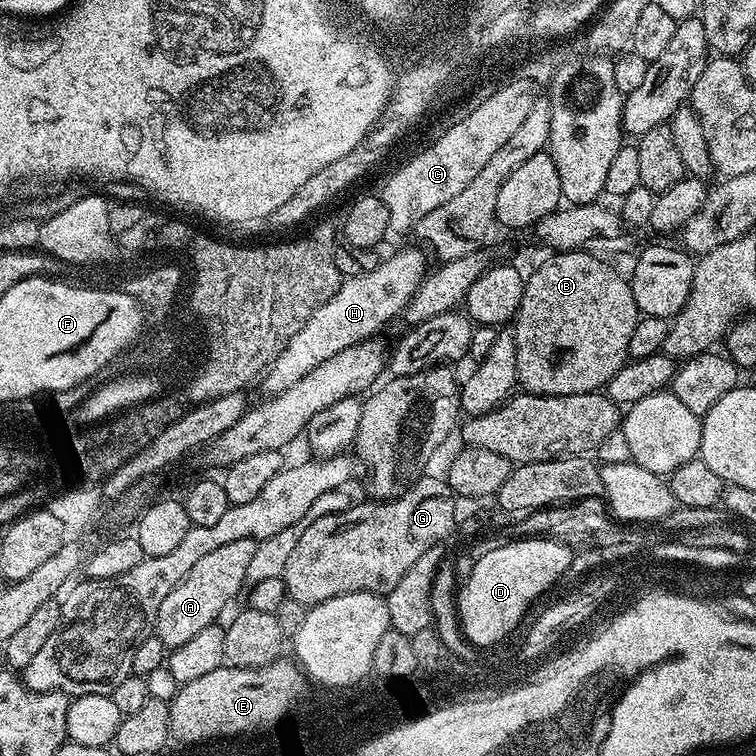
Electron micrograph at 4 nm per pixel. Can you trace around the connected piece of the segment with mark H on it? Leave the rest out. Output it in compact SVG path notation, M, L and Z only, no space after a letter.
M404 248L394 253L389 260L388 257L381 259L380 265L374 270L349 275L341 283L334 298L322 302L322 306L318 306L318 310L306 318L288 345L268 365L262 376L267 395L274 397L282 390L294 386L294 382L306 378L314 366L322 366L326 358L334 358L334 354L350 346L373 339L383 324L390 323L395 316L397 319L426 275L424 256L419 252L421 249L416 248Z

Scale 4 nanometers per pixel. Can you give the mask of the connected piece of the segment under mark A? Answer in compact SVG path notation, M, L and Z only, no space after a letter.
M238 538L238 542L226 542L226 546L218 546L218 550L205 554L191 568L190 574L186 574L186 578L182 578L182 582L178 582L178 586L174 586L174 590L170 590L170 594L166 594L166 598L162 598L162 606L158 606L158 618L156 619L154 634L164 643L165 649L171 650L182 646L182 642L190 642L190 638L195 638L200 631L206 630L206 626L215 624L221 619L220 611L240 591L245 591L246 570L250 566L250 558L254 558L256 546L257 541L246 538Z

